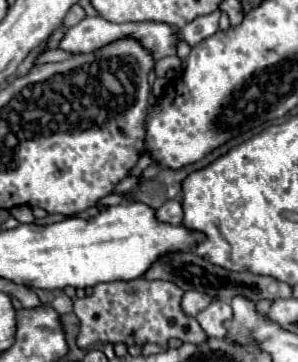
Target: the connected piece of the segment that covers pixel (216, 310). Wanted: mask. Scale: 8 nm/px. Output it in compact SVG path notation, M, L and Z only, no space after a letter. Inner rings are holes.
M214 301L204 311L200 311L196 319L210 337L224 337L232 319L232 307L228 301Z

